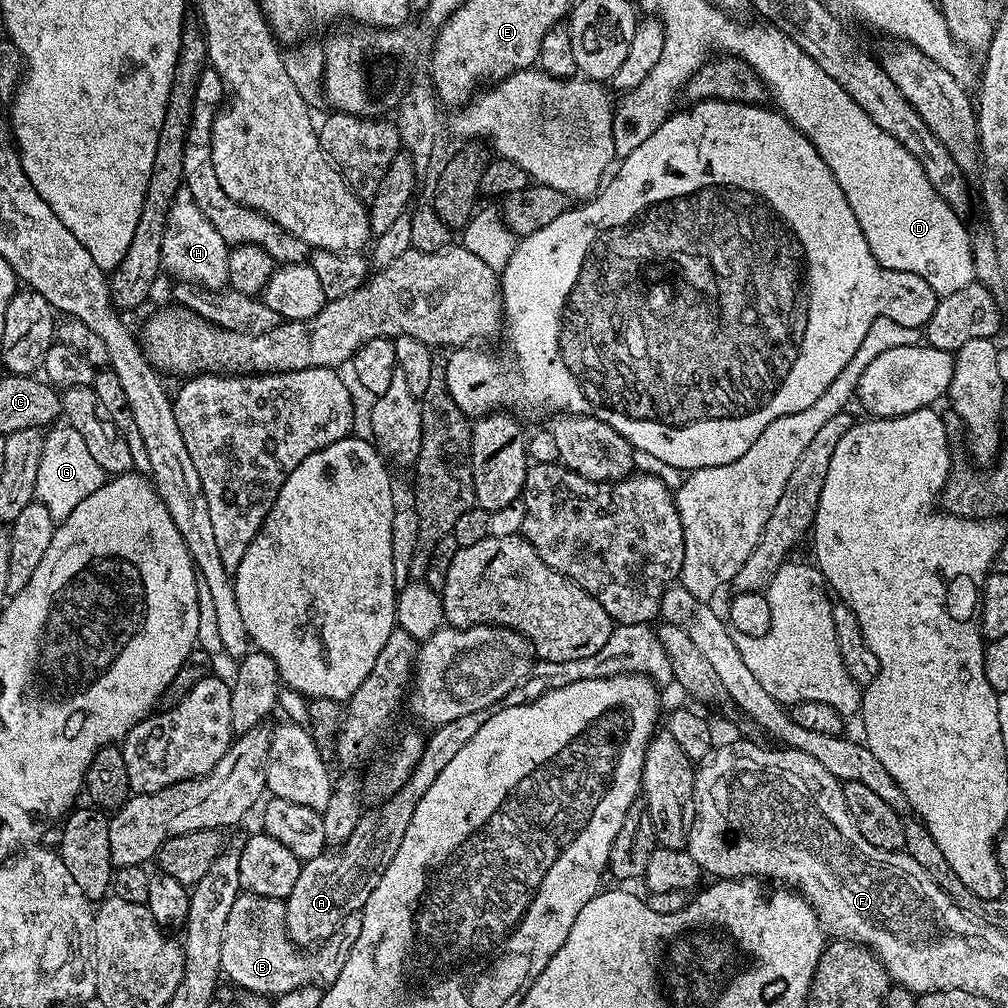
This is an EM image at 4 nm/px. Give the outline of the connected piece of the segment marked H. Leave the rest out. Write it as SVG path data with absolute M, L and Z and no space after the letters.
M188 191L176 193L176 201L168 215L162 238L163 271L176 276L177 281L185 284L197 284L200 288L219 290L228 284L228 253L230 245L214 230L214 225L206 219L206 214L198 210Z

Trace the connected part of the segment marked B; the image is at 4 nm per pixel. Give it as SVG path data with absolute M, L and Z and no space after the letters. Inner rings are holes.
M244 892L234 902L230 918L226 918L226 930L222 930L220 970L237 984L237 989L269 998L277 998L288 991L318 983L328 987L338 980L338 974L349 957L349 948L358 936L357 929L341 928L318 947L300 949L288 937L284 901Z

